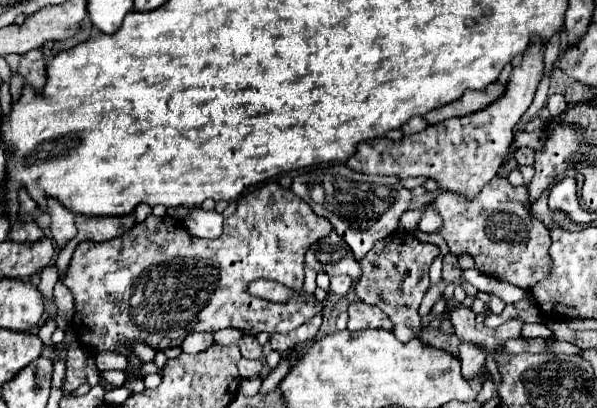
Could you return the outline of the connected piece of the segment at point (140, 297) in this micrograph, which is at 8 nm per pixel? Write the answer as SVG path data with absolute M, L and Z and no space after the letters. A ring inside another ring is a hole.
M268 181L238 199L238 209L232 217L224 219L224 233L218 239L192 237L180 223L174 221L174 217L150 215L146 221L136 223L130 231L126 231L126 235L114 237L104 243L82 241L72 255L64 279L66 287L74 293L76 313L72 319L72 327L78 343L82 343L92 353L126 353L124 345L132 339L138 339L154 349L164 349L178 347L184 337L194 331L214 333L226 327L244 329L248 335L256 335L260 331L290 333L292 329L321 313L322 302L314 295L302 293L304 255L312 243L330 235L330 231L334 231L334 227L326 217L316 215L312 207L298 199L290 189ZM260 277L296 289L294 299L290 299L286 305L252 299L252 295L246 295L246 287L250 281Z

